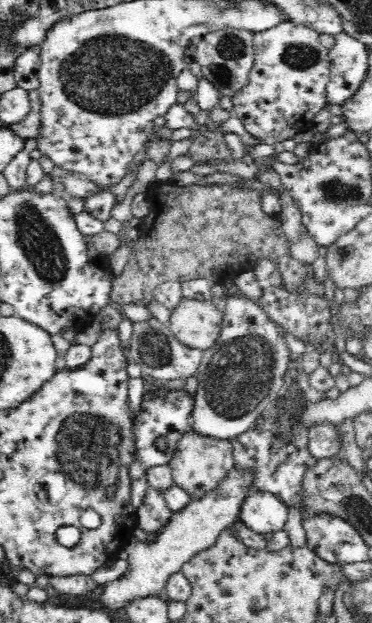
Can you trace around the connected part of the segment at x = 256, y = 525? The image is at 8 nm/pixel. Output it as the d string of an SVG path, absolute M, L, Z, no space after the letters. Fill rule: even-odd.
M254 490L242 504L239 520L254 532L274 533L286 526L288 508L276 493Z

